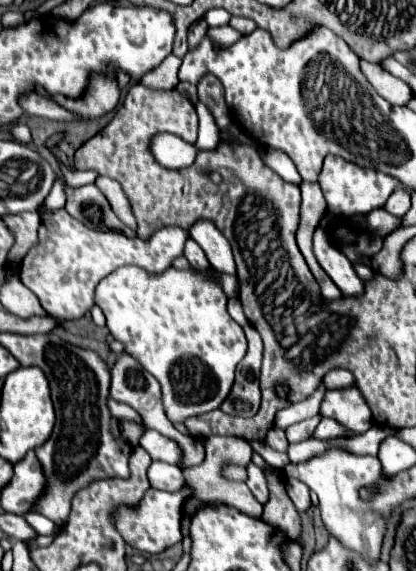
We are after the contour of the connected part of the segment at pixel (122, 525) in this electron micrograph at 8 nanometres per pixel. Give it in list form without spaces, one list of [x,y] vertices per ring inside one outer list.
[[[188,485],[174,493],[150,487],[144,495],[144,501],[140,501],[138,505],[134,505],[134,507],[116,505],[116,509],[112,511],[112,523],[130,547],[144,551],[144,553],[162,553],[164,549],[182,541],[182,531],[180,531],[182,505],[190,495],[192,495],[192,491]]]

